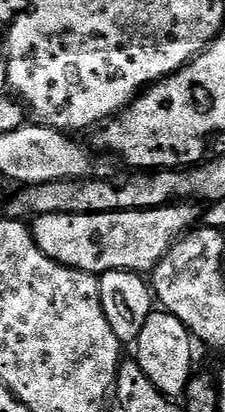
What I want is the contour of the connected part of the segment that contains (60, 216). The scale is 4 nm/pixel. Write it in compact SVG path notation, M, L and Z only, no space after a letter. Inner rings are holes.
M173 203L157 209L135 209L125 213L55 213L35 218L30 228L40 250L50 255L50 259L71 269L81 269L97 275L125 269L127 273L148 275L172 250L173 245L197 224L196 209L197 206L192 203Z

